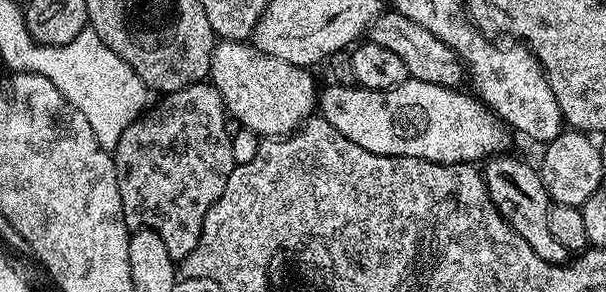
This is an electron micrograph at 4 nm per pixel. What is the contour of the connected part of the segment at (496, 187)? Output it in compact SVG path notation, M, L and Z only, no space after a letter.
M500 154L490 157L486 161L485 167L482 169L483 181L487 184L487 193L491 195L491 201L495 203L495 209L505 218L505 222L517 233L521 238L525 238L525 242L529 242L529 246L533 246L533 254L537 254L537 258L541 258L550 264L566 265L568 263L569 252L557 239L553 238L549 232L549 218L547 212L550 211L552 203L547 198L547 191L543 185L543 179L539 176L538 167L534 163L526 164L523 160L514 160L511 154Z

